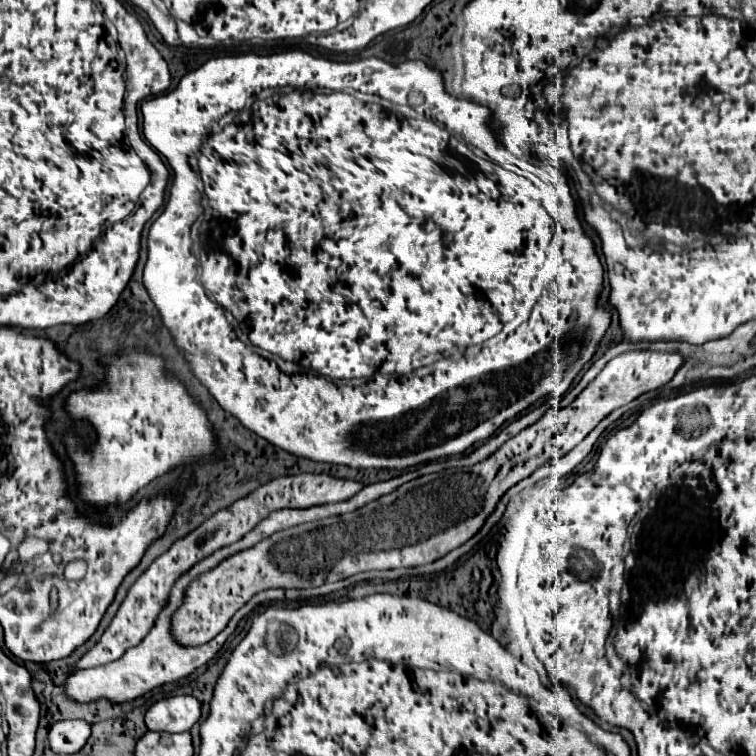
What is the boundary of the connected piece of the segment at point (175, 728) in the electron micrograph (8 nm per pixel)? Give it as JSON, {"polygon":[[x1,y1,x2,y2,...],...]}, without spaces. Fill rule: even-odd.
{"polygon":[[175,695,157,701,145,713,145,725,149,731,183,733,189,731,201,717,201,705,195,697]]}

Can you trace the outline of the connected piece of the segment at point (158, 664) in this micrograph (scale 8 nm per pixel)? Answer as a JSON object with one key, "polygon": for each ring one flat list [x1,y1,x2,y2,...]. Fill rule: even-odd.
{"polygon":[[187,583,181,587,181,585,175,585,169,593,169,601,165,603,165,609,161,609,161,613,157,615,157,621,153,623,153,629,147,633,147,637,131,647,121,659,109,663,109,665,101,665,101,667,95,667,95,669,87,669,87,671,77,671,73,675,69,675,65,679,65,695,71,699,71,701,77,701,77,703,95,703,99,699,107,699,109,703,129,703,129,701,135,701,137,697,153,691,155,687,161,687,165,683,175,683,187,675,191,675,195,669,199,669,201,665,205,665,207,661,211,661,215,657,215,653,223,647,223,643,227,641,227,637,235,631,237,623,249,613,253,611,256,606,264,603,270,603,274,601,283,600,285,595,289,599,289,589,277,588,269,589,258,593,253,596,249,603,245,607,241,607,233,619,229,621,229,625,207,645,203,647,181,647,173,641,171,633,169,633,169,617,173,615,173,611,179,607,179,599,183,597,183,589,187,587]]}

